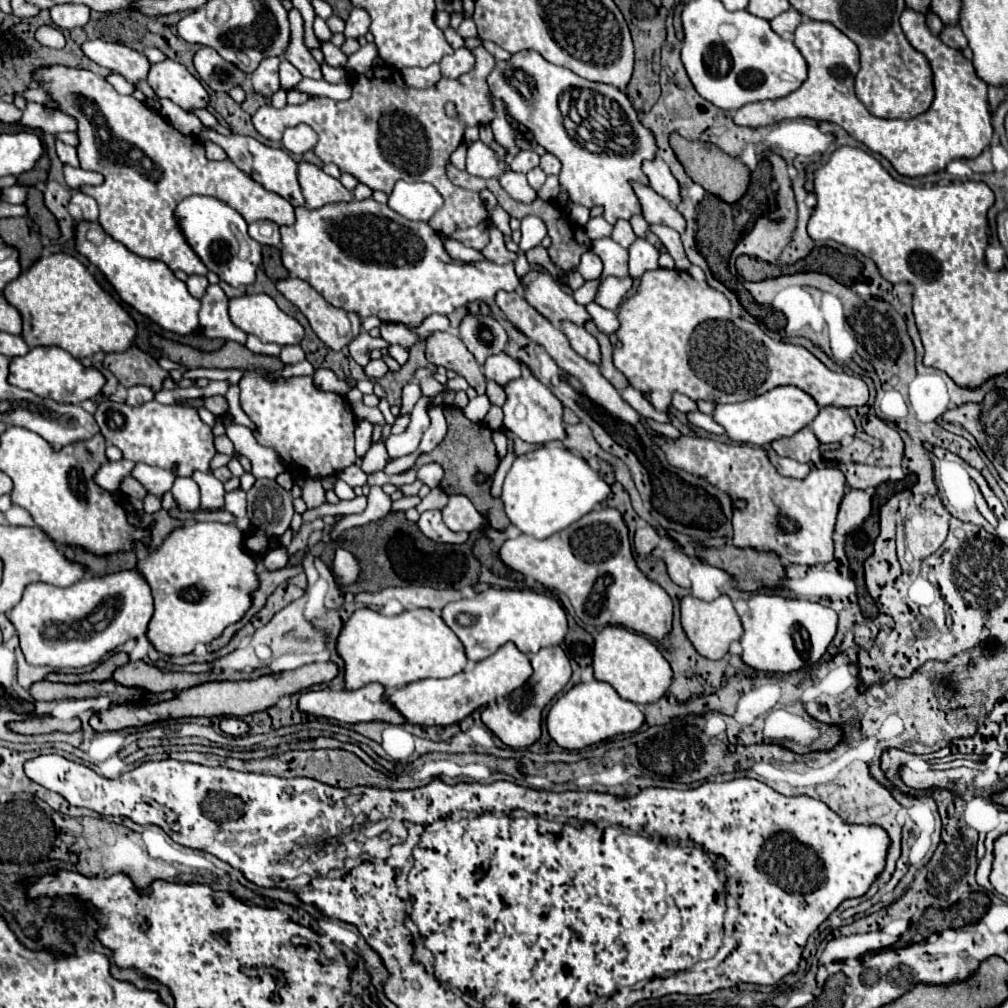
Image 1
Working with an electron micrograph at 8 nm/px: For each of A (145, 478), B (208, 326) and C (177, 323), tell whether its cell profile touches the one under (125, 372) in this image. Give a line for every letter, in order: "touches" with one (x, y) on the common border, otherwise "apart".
A: apart
B: apart
C: apart

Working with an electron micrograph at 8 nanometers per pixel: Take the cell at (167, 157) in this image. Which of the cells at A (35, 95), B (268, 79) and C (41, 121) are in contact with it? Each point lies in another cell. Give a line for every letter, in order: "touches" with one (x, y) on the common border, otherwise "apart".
A: touches (45, 93)
B: apart
C: touches (65, 114)

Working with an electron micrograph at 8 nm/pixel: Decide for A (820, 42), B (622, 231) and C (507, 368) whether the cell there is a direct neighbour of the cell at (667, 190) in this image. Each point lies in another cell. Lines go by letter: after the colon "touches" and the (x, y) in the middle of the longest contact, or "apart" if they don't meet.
A: apart
B: apart
C: apart

